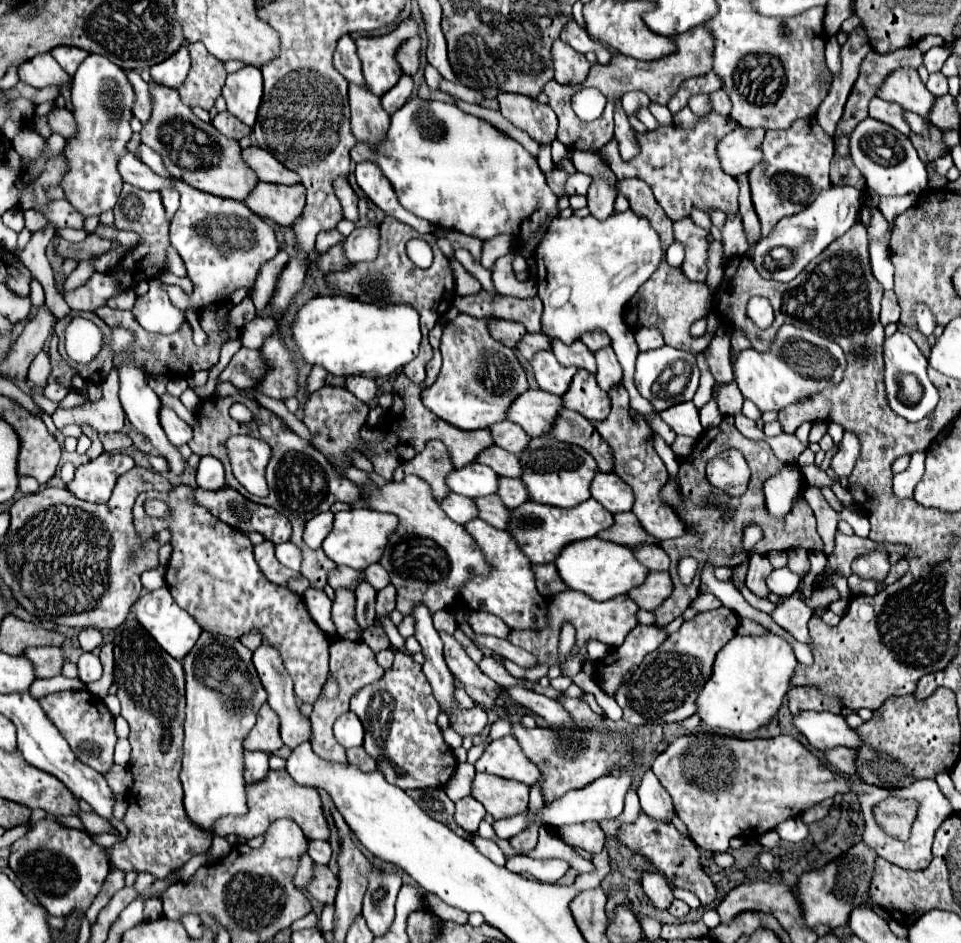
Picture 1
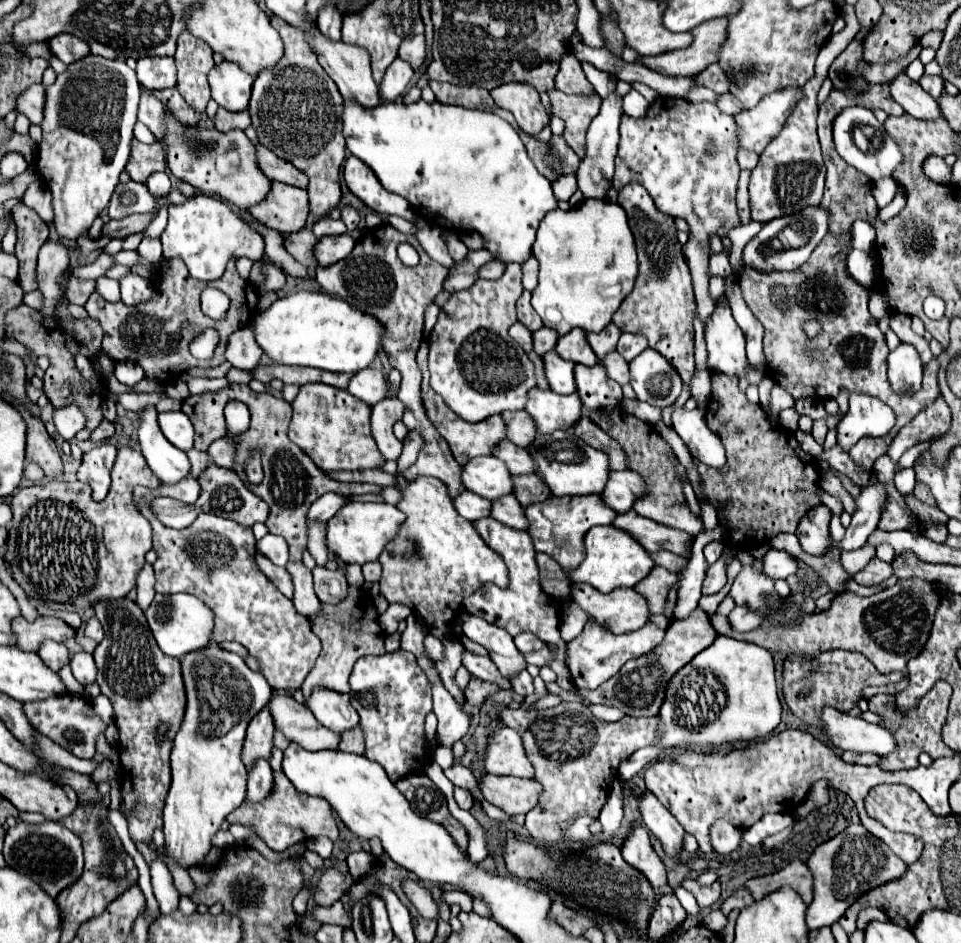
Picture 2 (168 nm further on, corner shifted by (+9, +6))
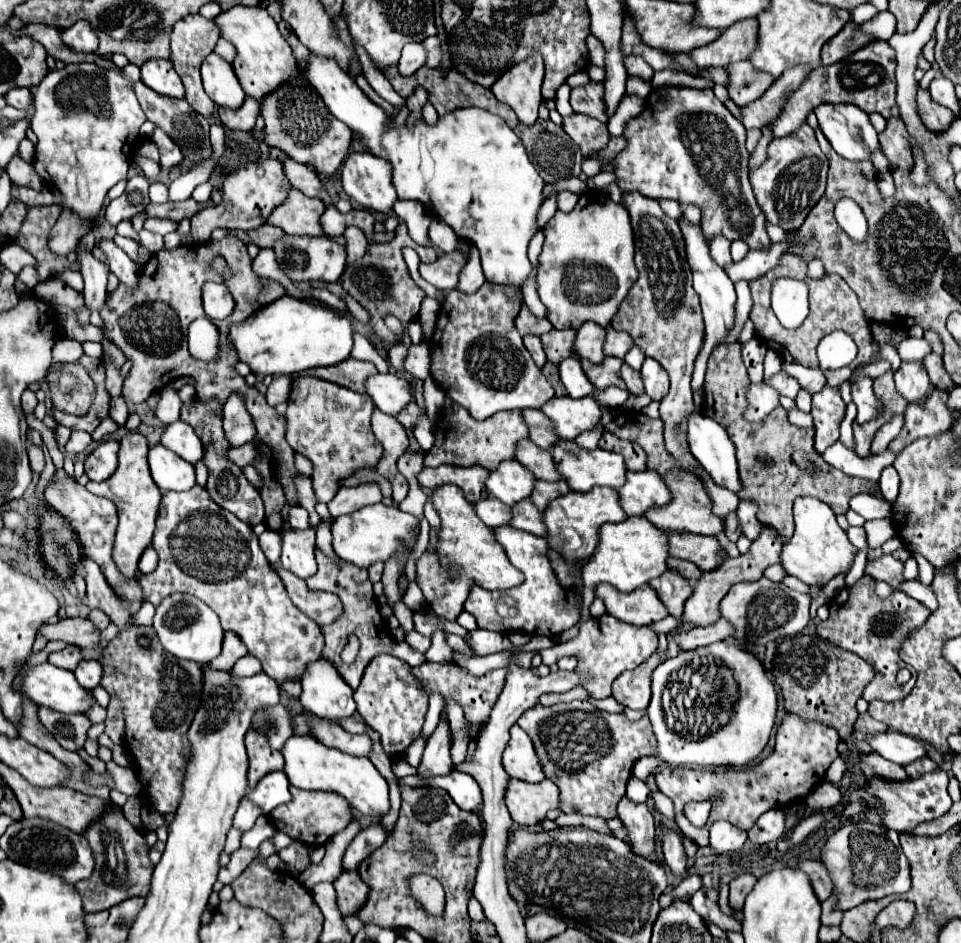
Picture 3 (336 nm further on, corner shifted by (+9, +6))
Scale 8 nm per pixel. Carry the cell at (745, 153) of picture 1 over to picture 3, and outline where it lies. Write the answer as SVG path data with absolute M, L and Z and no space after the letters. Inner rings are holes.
M876 40L874 44L868 44L866 48L854 52L852 56L840 60L838 64L816 68L808 76L808 80L794 94L790 94L780 118L770 124L772 130L774 130L774 138L786 136L790 132L796 132L806 122L808 114L816 106L820 106L822 102L852 102L860 110L864 110L868 114L872 114L872 112L882 114L886 120L896 116L898 114L898 106L896 106L894 68L896 68L894 50L890 48L888 42L882 42L882 40Z

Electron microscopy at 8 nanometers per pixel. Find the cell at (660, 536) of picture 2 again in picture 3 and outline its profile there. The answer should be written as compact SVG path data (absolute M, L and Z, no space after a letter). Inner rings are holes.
M668 532L668 538L670 538L670 556L690 560L704 572L718 568L726 558L726 550L714 536L710 538L710 536Z

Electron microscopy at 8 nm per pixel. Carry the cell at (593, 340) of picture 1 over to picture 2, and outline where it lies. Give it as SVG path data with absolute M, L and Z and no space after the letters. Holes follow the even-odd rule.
M608 324L608 326L606 326L602 332L598 332L598 334L586 334L586 340L588 340L590 348L594 350L594 354L596 354L598 358L602 358L604 354L608 354L610 350L616 348L616 342L618 342L620 334L622 334L622 332L618 330L616 324Z

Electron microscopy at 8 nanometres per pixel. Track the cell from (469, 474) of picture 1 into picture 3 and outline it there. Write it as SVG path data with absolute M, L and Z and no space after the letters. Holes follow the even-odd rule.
M518 460L502 462L494 472L490 472L486 480L488 494L502 500L508 506L514 506L524 498L530 498L534 484L536 476Z

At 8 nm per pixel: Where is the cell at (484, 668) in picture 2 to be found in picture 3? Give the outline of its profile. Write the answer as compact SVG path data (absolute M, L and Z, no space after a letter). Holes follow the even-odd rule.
M446 632L446 642L450 644L450 648L452 648L454 652L460 652L460 654L468 654L468 656L474 656L474 652L472 652L472 650L466 646L466 642L464 642L460 636Z

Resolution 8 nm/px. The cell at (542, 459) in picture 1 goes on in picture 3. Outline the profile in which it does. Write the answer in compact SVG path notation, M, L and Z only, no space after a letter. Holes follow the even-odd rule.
M560 440L550 452L554 456L554 462L556 462L558 472L566 478L568 486L572 490L576 490L576 492L588 492L594 486L620 488L626 482L626 472L628 470L626 470L624 458L620 454L616 454L616 452L608 452L608 450L602 450L602 448L584 450L584 448L578 448L570 440Z

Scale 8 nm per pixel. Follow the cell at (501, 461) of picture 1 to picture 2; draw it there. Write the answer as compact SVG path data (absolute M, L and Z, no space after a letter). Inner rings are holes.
M500 440L496 446L494 446L494 452L492 452L498 460L502 460L506 464L506 468L510 468L510 474L530 474L536 470L528 450L524 448L518 448L514 446L512 442L508 440Z

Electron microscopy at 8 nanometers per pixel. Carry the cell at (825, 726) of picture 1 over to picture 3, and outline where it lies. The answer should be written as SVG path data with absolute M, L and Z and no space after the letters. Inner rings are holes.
M882 732L874 734L870 738L870 746L874 752L884 756L890 762L896 762L900 766L906 766L914 760L920 760L926 756L926 748L920 740L900 734L900 732Z

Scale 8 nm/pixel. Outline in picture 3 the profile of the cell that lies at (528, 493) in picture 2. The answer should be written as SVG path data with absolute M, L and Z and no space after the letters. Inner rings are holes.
M536 482L538 486L534 488L534 492L532 492L532 502L540 508L540 510L544 510L544 508L548 508L548 504L554 500L554 498L558 498L558 496L562 496L562 494L568 494L570 492L570 486L566 484L566 482Z

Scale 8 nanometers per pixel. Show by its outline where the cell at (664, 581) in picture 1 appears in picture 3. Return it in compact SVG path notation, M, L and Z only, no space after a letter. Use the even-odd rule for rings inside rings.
M668 570L662 576L650 580L650 586L658 592L660 600L666 604L668 612L672 616L682 616L684 612L684 602L692 594L692 586L686 578L682 578L678 572Z

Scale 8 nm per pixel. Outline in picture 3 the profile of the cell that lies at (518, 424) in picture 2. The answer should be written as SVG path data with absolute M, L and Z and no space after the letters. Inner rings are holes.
M524 410L524 418L530 430L530 440L540 448L548 450L554 440L560 440L554 436L554 424L550 424L550 418L542 410Z

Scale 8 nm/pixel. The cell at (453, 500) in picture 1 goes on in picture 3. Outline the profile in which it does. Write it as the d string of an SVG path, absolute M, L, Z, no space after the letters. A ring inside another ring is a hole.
M486 498L474 504L476 514L480 516L480 520L490 526L490 528L498 528L498 526L506 526L512 520L512 508L502 504L498 498Z

